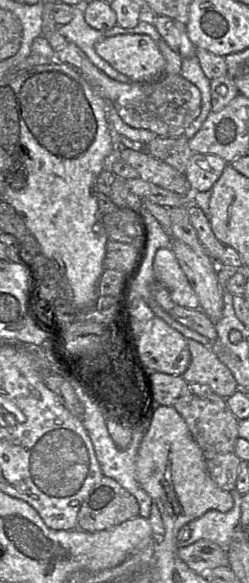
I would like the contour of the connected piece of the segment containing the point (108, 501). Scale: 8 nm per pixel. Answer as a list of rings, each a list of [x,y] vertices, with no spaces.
[[[103,476],[78,512],[78,528],[85,532],[110,529],[139,516],[136,498],[116,480]]]

